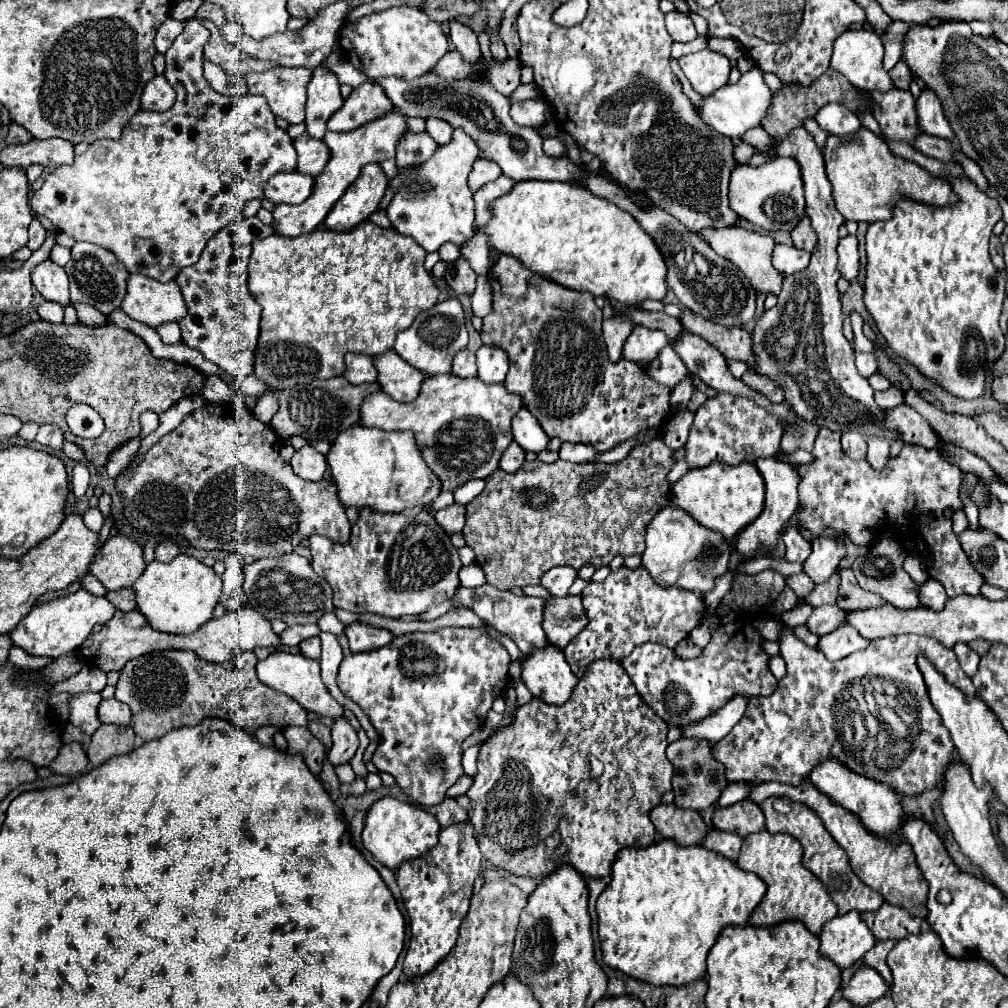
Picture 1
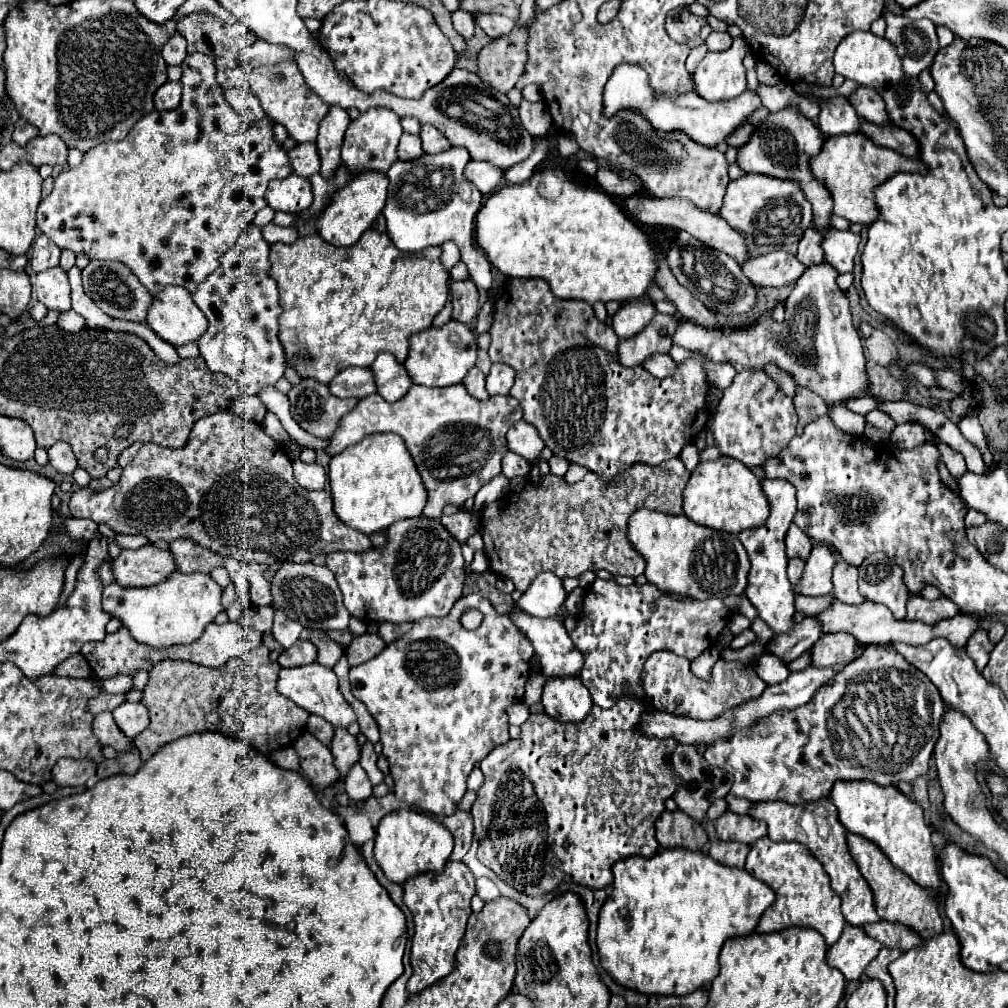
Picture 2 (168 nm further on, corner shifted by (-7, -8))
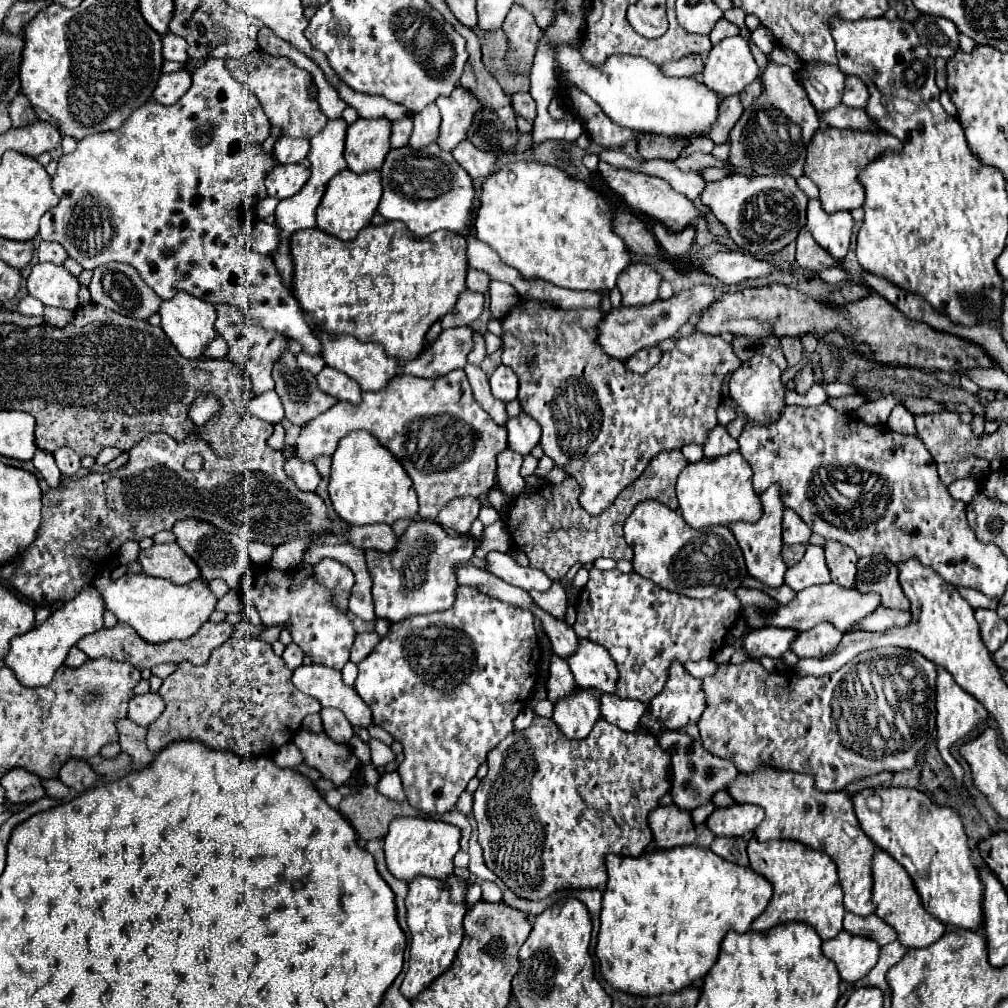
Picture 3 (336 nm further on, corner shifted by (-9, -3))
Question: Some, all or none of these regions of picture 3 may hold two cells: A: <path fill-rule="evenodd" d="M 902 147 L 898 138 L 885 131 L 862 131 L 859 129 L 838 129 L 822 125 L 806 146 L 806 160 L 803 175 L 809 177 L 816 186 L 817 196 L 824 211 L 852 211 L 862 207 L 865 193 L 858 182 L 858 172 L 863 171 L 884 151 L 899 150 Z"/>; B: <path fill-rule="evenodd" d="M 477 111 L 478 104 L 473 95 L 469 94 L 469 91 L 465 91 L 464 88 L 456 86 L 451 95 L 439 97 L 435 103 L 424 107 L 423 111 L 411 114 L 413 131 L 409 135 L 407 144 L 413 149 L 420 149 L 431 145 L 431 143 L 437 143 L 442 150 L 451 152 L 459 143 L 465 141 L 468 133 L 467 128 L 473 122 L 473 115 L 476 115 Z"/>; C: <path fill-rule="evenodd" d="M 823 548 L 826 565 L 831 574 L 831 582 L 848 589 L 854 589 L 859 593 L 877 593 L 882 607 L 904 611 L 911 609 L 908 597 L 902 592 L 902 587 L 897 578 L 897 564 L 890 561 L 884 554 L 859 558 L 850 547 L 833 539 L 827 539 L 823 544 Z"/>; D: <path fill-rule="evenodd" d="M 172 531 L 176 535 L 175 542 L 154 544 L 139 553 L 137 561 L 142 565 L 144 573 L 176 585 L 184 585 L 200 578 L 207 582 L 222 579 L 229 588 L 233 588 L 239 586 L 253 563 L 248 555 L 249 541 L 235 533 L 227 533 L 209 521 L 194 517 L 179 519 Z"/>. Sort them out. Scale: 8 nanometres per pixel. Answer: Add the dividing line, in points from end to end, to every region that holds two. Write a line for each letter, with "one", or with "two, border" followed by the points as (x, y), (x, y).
A: one
B: two, border (436, 103), (440, 118), (437, 142)
C: two, border (859, 558), (856, 561), (853, 588)
D: two, border (174, 542), (193, 561), (202, 577)

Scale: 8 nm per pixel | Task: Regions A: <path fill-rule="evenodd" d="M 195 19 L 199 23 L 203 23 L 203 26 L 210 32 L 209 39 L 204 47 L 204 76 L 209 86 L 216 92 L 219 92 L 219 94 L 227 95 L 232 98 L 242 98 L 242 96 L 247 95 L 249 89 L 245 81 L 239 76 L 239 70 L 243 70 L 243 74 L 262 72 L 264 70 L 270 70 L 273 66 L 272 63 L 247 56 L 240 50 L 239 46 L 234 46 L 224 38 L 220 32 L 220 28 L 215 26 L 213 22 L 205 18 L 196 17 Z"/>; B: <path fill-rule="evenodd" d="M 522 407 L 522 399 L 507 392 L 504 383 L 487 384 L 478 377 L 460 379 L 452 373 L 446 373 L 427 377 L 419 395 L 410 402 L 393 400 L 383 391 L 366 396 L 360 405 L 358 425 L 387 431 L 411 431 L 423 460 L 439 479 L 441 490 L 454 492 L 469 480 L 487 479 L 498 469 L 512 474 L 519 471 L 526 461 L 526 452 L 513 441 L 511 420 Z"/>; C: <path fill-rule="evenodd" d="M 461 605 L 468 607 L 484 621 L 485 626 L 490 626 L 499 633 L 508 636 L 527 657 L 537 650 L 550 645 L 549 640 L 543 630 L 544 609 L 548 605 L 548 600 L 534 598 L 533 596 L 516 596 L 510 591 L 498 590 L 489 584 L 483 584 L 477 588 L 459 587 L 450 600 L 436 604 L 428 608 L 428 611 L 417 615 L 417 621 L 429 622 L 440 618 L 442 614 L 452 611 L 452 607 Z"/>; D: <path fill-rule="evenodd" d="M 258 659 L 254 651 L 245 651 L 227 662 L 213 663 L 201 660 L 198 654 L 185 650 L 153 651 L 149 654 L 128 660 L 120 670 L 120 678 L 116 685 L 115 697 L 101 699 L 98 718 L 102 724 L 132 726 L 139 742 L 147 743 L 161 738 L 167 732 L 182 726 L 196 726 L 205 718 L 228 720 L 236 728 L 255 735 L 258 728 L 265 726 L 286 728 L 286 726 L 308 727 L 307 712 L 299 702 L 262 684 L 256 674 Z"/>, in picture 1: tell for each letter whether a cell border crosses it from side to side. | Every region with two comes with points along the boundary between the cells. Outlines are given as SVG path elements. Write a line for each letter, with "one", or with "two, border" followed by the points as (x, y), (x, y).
A: two, border (204, 59), (216, 63), (228, 74), (239, 77)
B: two, border (512, 441), (502, 452), (498, 460), (499, 468)
C: one
D: two, border (114, 698), (122, 701), (130, 710), (132, 725)

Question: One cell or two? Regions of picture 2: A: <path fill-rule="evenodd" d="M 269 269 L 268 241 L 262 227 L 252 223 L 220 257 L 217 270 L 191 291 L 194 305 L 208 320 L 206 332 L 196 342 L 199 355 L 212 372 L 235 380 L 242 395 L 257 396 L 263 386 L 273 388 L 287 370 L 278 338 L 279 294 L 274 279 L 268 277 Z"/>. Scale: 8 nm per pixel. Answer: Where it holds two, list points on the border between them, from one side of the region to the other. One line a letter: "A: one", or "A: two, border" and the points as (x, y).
A: one

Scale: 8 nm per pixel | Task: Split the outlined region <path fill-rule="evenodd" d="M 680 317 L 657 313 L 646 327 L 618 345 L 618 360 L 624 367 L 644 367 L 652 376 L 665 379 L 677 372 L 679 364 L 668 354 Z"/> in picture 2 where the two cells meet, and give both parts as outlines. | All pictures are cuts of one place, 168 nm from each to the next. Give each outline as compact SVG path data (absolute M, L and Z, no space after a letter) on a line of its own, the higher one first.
M657 313L646 327L618 345L618 360L624 367L639 367L650 356L665 354L672 348L672 335L680 317Z
M668 353L657 354L650 356L640 366L646 368L646 371L650 372L655 378L665 379L677 372L679 364L672 359L672 356Z

